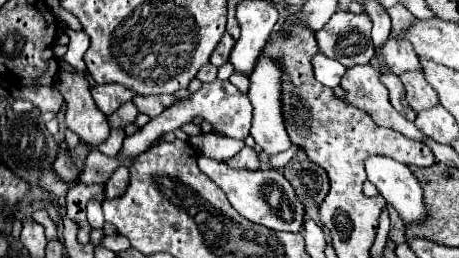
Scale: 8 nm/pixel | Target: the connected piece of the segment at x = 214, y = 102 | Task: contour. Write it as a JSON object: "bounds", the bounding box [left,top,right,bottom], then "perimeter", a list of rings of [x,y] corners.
{"bounds":[115,80,251,164],"perimeter":[[[215,80],[209,84],[203,84],[195,94],[191,94],[189,98],[177,100],[173,106],[169,106],[163,114],[159,114],[157,118],[153,118],[149,124],[145,124],[141,130],[137,130],[135,134],[127,136],[123,140],[123,146],[119,150],[119,154],[115,156],[121,164],[133,160],[135,156],[139,156],[141,152],[145,152],[155,138],[159,138],[163,132],[171,132],[181,128],[183,124],[191,122],[195,116],[201,116],[203,120],[207,120],[215,132],[235,138],[235,140],[245,140],[249,136],[249,128],[251,128],[251,102],[247,98],[247,94],[241,94],[231,82],[223,82],[223,80]]]}

